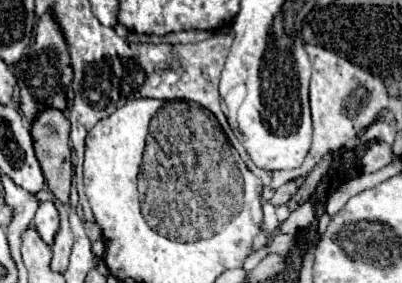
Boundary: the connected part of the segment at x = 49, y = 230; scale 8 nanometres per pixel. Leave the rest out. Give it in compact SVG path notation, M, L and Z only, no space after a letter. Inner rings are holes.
M44 202L38 212L36 212L36 218L34 218L34 226L36 226L36 232L40 234L40 238L46 242L46 244L52 244L54 242L54 236L60 228L60 216L58 216L58 210L52 202Z

